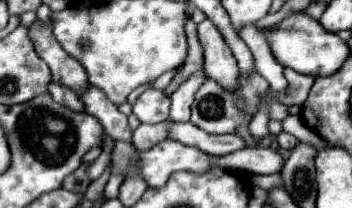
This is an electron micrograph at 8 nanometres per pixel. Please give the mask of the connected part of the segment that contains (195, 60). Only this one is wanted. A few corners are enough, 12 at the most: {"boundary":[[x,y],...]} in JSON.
{"boundary":[[186,24],[188,58],[170,86],[164,90],[172,96],[174,90],[194,70],[202,70],[202,44],[198,42],[196,24]]}

